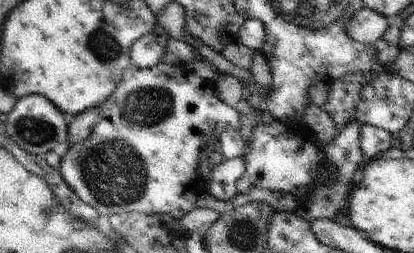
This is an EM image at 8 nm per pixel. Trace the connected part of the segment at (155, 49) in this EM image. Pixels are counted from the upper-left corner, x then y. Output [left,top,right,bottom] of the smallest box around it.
[130,26,169,68]

